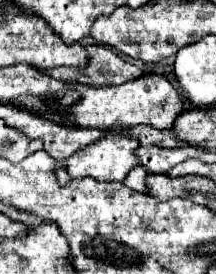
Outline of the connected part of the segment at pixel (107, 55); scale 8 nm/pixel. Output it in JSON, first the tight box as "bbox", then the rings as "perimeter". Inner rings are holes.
{"bbox":[40,45,144,87],"perimeter":[[[90,45],[88,55],[90,63],[86,69],[40,69],[40,71],[68,83],[80,83],[90,87],[122,85],[144,75],[142,69],[126,63],[104,45]]]}

